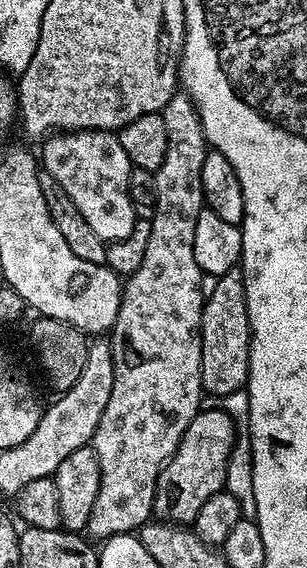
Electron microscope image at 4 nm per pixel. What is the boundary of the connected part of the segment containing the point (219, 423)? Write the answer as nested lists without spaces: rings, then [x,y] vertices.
[[[221,406],[203,407],[192,418],[188,430],[180,438],[180,446],[174,457],[162,467],[156,482],[154,516],[175,526],[193,525],[200,506],[212,498],[212,494],[223,491],[226,486],[226,463],[234,449],[236,421]]]

